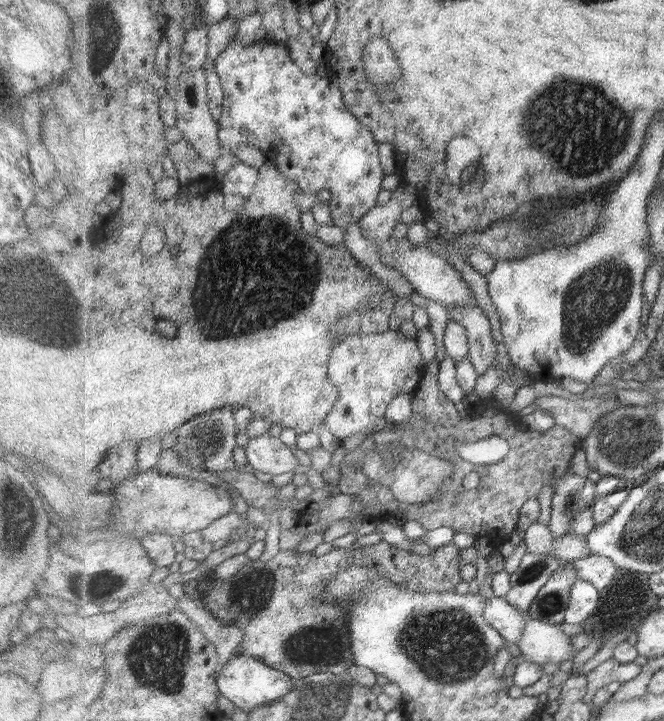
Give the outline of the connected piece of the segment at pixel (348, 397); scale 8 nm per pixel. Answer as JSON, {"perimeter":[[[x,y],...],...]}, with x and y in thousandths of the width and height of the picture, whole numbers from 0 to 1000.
{"perimeter":[[[583,458],[577,462],[562,462],[556,465],[535,465],[521,469],[511,480],[500,485],[497,505],[494,508],[492,523],[502,534],[512,542],[512,551],[505,566],[488,583],[489,592],[511,610],[529,607],[538,602],[551,605],[560,601],[554,596],[565,588],[568,580],[580,580],[584,563],[592,553],[605,546],[625,545],[633,534],[640,509],[636,506],[637,492],[630,481],[627,470],[616,470],[604,459]]]}

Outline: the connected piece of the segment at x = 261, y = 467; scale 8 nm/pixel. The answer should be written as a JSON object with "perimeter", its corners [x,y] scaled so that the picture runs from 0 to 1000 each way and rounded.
{"perimeter":[[[404,601],[380,607],[369,624],[373,644],[378,644],[383,652],[411,660],[443,653],[450,646],[450,638],[441,630],[441,620]]]}

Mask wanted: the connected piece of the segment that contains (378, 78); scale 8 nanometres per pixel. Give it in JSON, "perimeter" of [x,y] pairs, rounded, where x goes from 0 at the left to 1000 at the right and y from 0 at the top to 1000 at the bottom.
{"perimeter":[[[577,51],[560,53],[548,69],[550,105],[556,117],[584,118],[605,107],[599,78],[586,57]]]}

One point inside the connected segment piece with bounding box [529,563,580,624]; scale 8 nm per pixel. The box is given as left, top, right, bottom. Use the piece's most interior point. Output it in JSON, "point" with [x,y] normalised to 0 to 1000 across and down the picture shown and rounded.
{"point":[830,836]}

